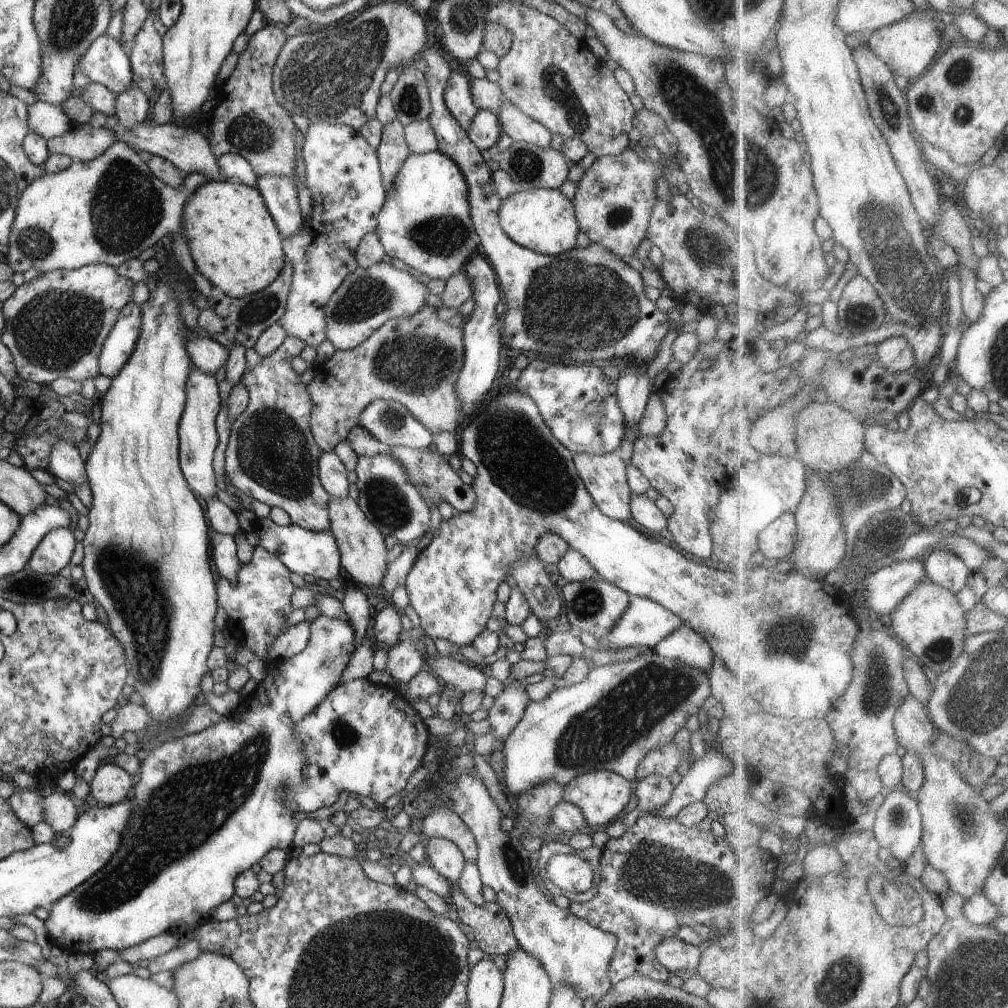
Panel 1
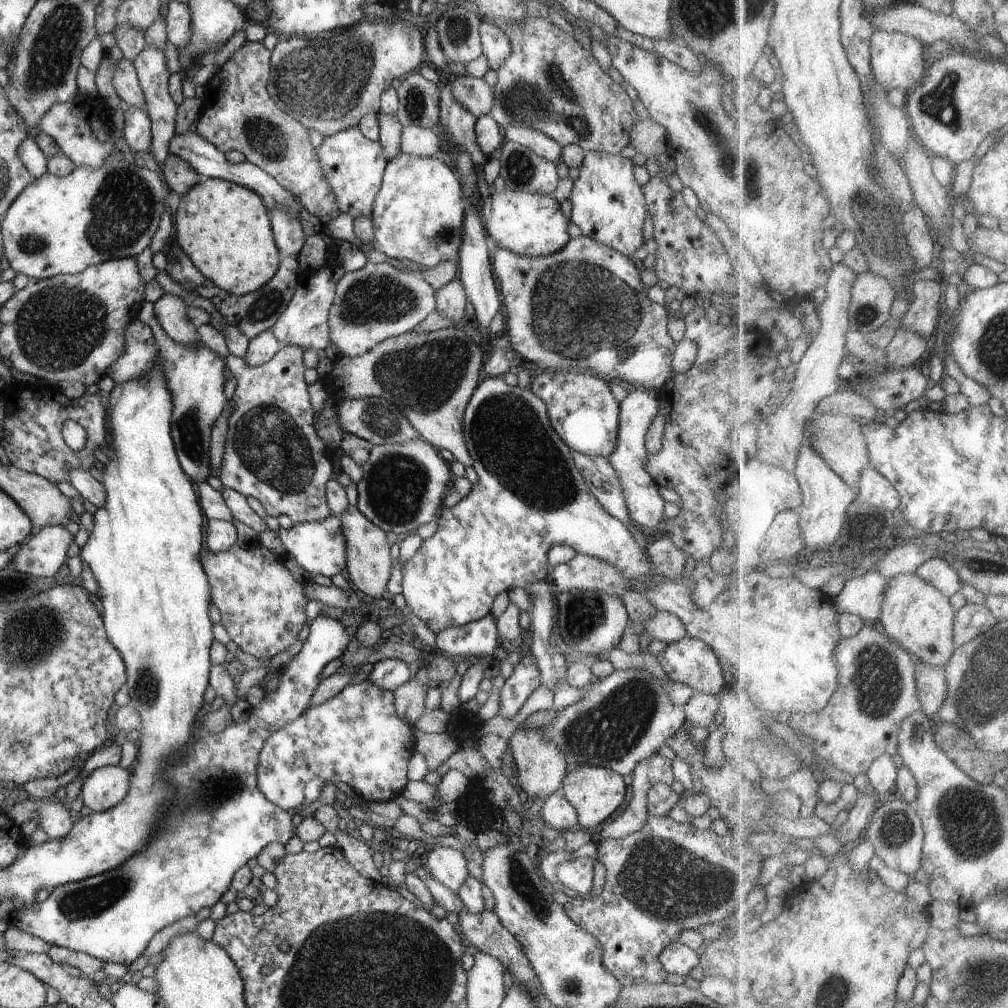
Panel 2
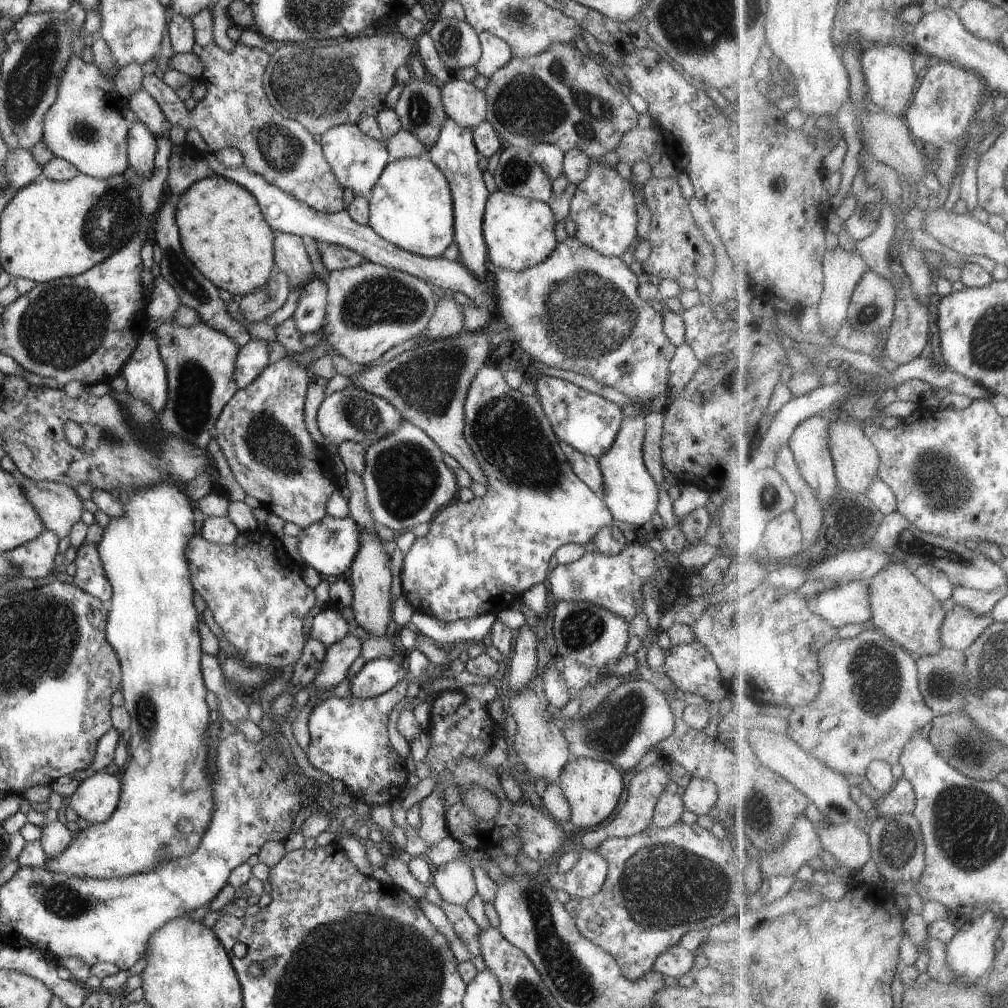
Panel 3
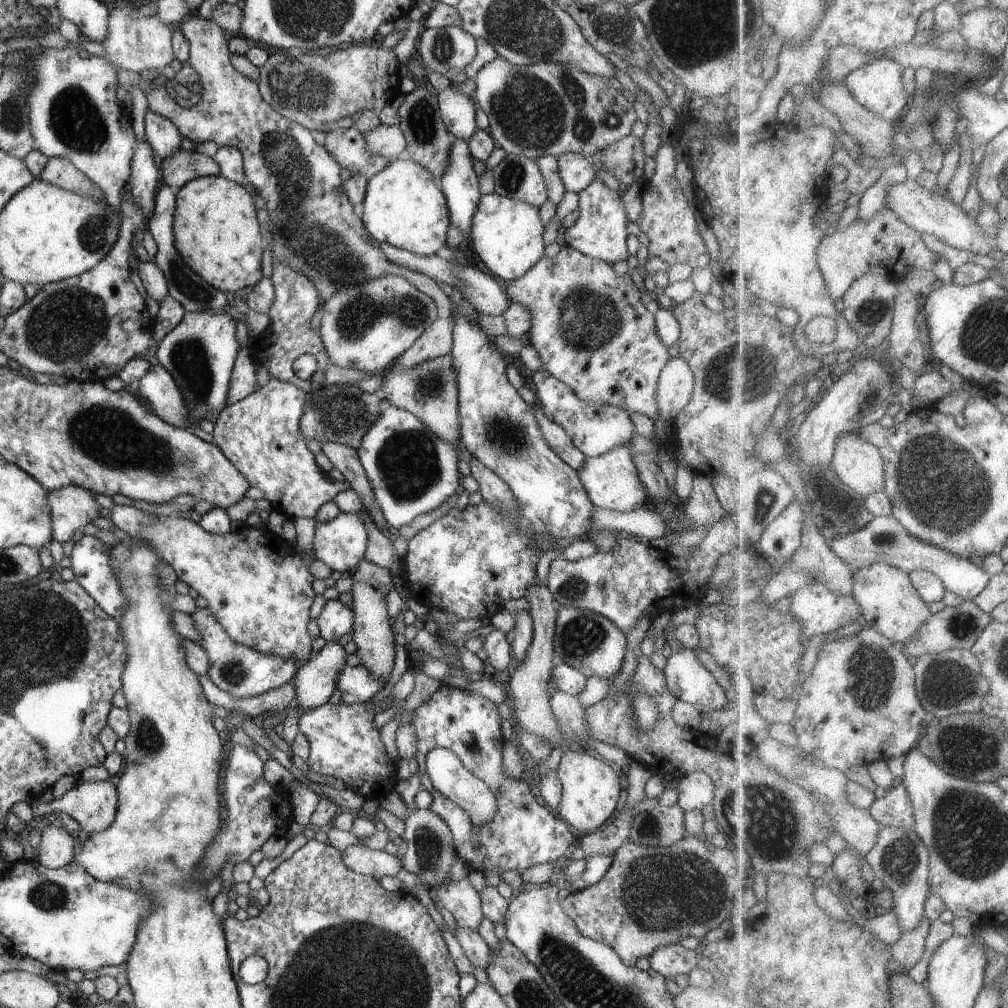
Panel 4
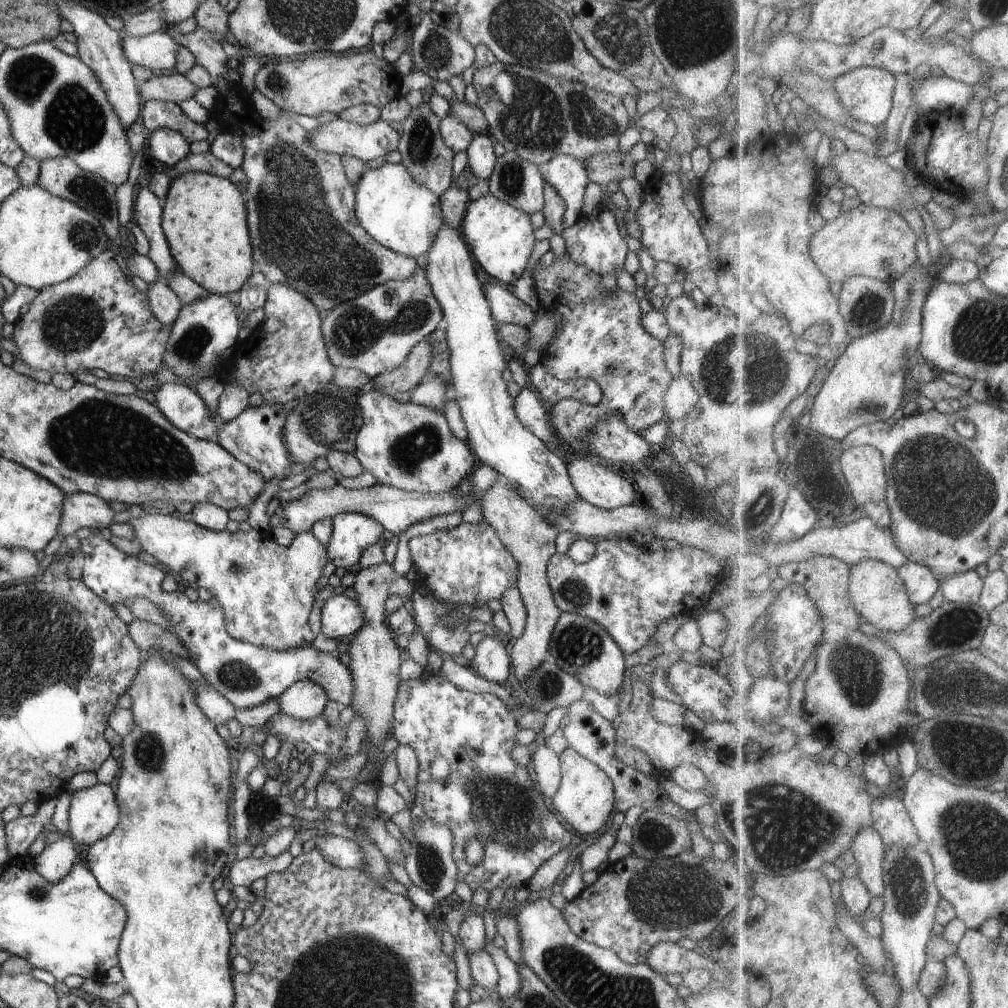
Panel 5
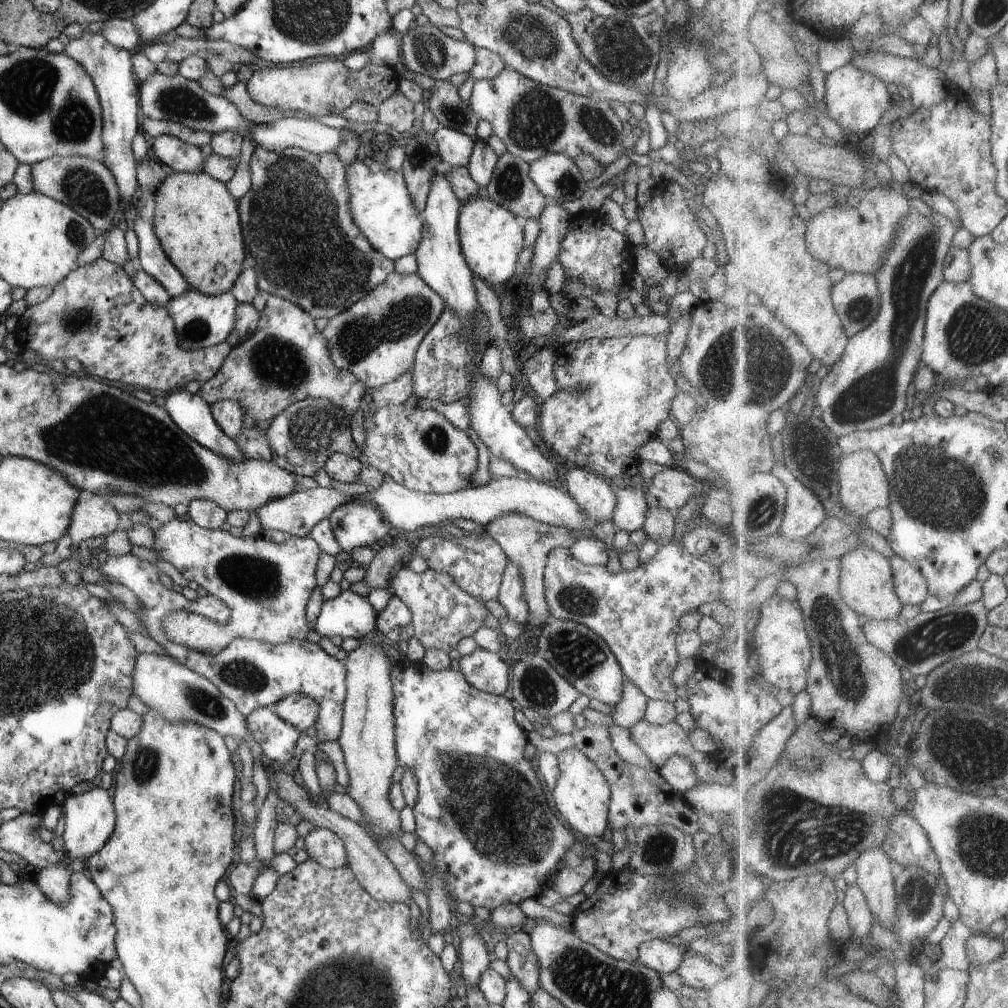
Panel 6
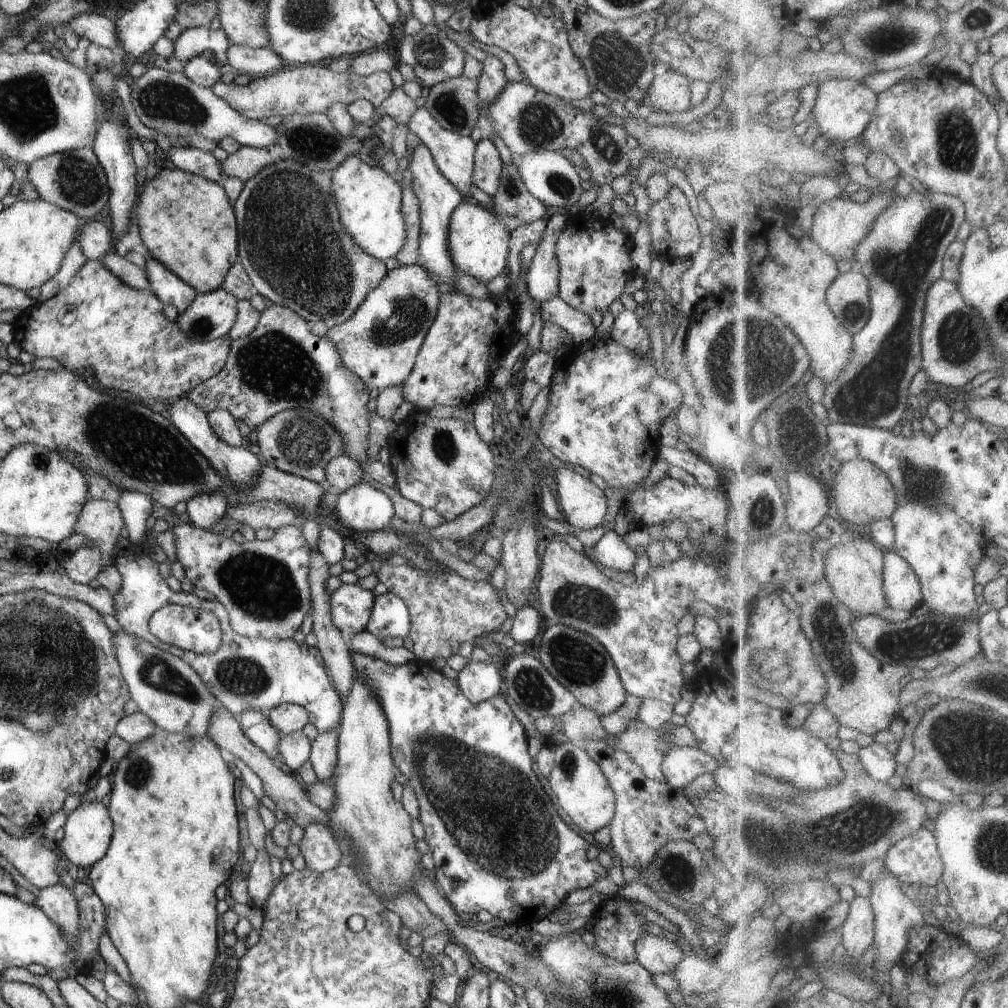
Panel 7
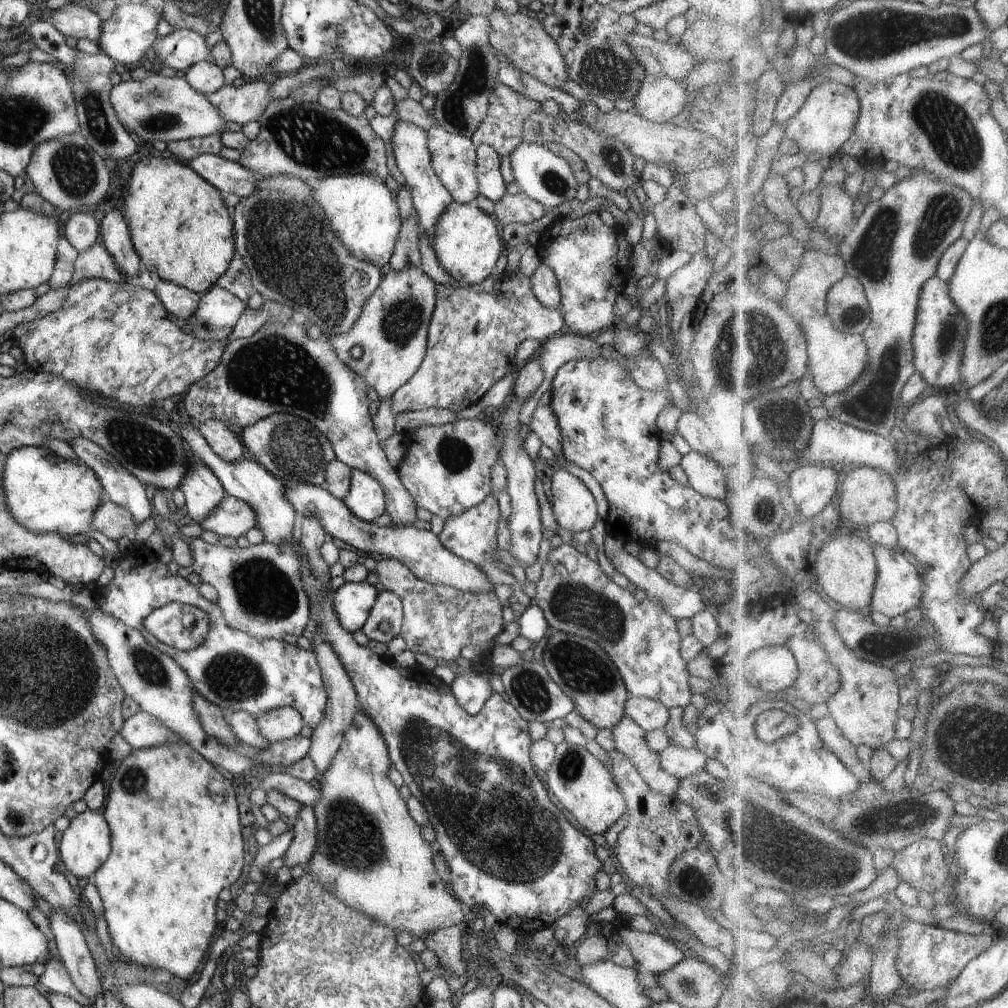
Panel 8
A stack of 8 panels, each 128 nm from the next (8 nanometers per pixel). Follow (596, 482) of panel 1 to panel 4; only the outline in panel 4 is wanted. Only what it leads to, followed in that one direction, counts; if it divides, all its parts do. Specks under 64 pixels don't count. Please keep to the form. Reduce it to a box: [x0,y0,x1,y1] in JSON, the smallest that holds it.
[533,404,587,473]

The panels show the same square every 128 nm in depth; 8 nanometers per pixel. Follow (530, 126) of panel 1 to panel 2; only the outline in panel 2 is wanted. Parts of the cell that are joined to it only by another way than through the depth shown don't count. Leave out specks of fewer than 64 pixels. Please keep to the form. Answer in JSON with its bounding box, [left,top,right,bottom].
[502,124,563,164]

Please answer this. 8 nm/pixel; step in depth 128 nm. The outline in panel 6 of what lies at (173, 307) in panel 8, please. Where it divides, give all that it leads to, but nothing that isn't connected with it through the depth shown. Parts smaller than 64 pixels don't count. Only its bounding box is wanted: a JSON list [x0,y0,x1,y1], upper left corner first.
[134,203,190,298]

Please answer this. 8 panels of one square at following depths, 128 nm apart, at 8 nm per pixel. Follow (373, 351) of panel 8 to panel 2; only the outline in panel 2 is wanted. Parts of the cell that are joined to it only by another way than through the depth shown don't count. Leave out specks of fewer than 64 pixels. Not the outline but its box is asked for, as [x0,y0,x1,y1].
[329,261,436,357]

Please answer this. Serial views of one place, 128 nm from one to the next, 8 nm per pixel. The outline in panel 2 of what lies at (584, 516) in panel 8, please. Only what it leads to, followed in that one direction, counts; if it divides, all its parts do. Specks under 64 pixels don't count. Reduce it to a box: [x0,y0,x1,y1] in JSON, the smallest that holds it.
[608,388,666,528]

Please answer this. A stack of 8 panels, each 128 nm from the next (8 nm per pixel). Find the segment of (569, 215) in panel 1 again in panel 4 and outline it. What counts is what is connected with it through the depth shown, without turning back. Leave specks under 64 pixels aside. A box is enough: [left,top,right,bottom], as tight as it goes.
[468,193,545,282]

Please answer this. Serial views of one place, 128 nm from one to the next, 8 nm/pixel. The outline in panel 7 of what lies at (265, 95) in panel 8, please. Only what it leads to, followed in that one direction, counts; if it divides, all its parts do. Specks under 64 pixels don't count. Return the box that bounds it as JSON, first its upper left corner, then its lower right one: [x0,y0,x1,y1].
[211,63,395,121]

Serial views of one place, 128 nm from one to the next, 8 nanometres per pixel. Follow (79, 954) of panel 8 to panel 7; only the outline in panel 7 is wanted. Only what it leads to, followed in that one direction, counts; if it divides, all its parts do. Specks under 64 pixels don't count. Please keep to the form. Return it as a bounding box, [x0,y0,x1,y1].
[36,882,80,944]

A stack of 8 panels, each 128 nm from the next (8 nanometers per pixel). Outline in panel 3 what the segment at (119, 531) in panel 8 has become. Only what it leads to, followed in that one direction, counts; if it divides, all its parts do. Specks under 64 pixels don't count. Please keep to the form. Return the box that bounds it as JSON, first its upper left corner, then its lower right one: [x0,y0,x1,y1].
[16,472,84,540]

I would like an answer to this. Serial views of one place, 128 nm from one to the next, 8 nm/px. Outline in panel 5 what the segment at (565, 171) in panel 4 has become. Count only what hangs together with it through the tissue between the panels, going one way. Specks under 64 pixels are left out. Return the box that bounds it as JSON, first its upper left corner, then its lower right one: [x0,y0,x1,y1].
[540,155,589,228]

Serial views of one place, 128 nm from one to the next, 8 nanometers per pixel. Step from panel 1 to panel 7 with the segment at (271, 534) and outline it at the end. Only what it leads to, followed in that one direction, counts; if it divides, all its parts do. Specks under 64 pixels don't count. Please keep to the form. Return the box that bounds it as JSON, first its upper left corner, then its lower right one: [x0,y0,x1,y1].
[334,480,394,534]

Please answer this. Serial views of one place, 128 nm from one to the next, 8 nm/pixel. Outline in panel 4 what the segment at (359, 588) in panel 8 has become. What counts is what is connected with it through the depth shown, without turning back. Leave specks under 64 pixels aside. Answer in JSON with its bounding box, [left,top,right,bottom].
[316,598,354,643]

